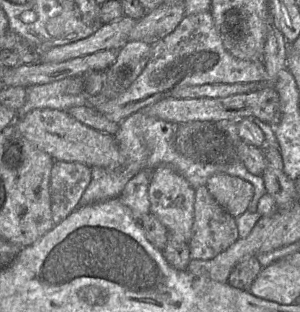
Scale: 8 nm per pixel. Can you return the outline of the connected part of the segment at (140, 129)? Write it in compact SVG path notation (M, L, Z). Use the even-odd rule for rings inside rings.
M142 110L133 113L119 123L119 129L114 139L119 148L119 160L111 167L91 167L92 178L86 188L79 206L86 206L96 202L116 198L121 195L128 181L141 169L169 165L181 174L195 190L200 186L206 186L208 179L216 173L227 173L251 183L254 187L254 195L248 207L248 211L256 212L261 196L267 192L262 176L250 173L241 162L233 162L227 165L203 164L182 155L174 145L177 125L150 117Z

